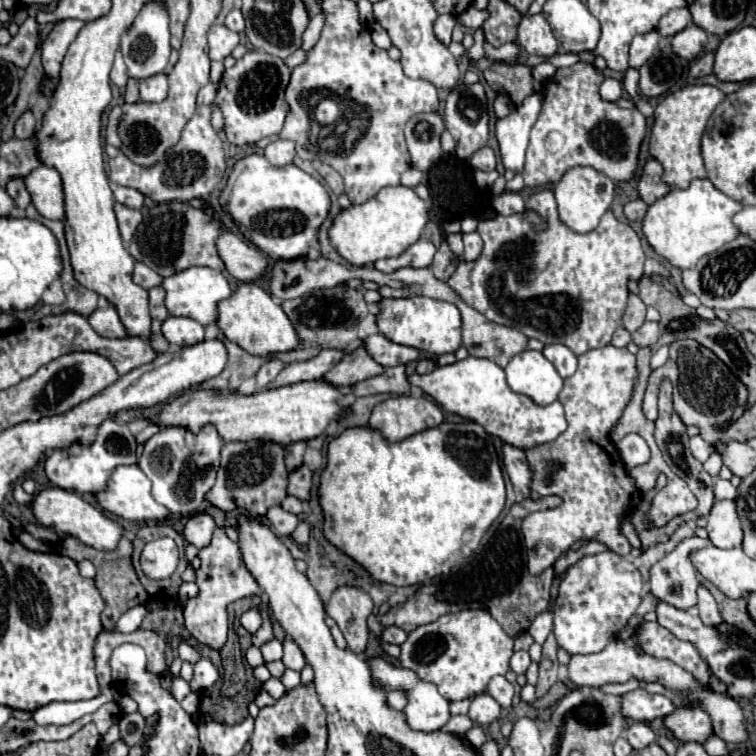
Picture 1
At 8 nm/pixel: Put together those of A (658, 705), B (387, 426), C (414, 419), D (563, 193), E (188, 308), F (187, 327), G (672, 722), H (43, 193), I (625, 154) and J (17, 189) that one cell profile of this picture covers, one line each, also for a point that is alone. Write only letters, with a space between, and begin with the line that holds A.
A
B C
D
E
F
G
H
I
J

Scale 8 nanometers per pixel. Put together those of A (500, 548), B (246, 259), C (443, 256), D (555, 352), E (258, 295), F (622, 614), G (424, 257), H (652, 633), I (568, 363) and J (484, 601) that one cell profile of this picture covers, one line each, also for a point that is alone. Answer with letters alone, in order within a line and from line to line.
A J
B
C
D I
E
F
G
H

